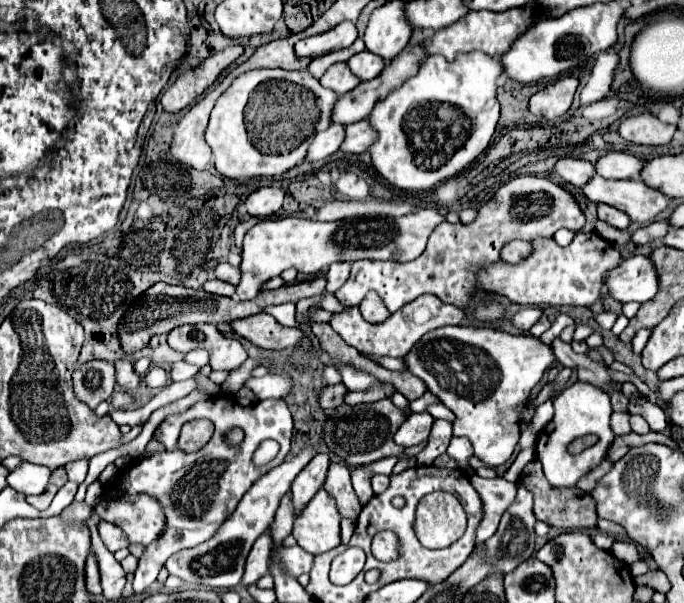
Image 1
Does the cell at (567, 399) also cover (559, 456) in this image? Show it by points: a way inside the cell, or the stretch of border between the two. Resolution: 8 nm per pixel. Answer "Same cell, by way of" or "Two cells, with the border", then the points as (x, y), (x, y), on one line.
Same cell, by way of (565, 427)

